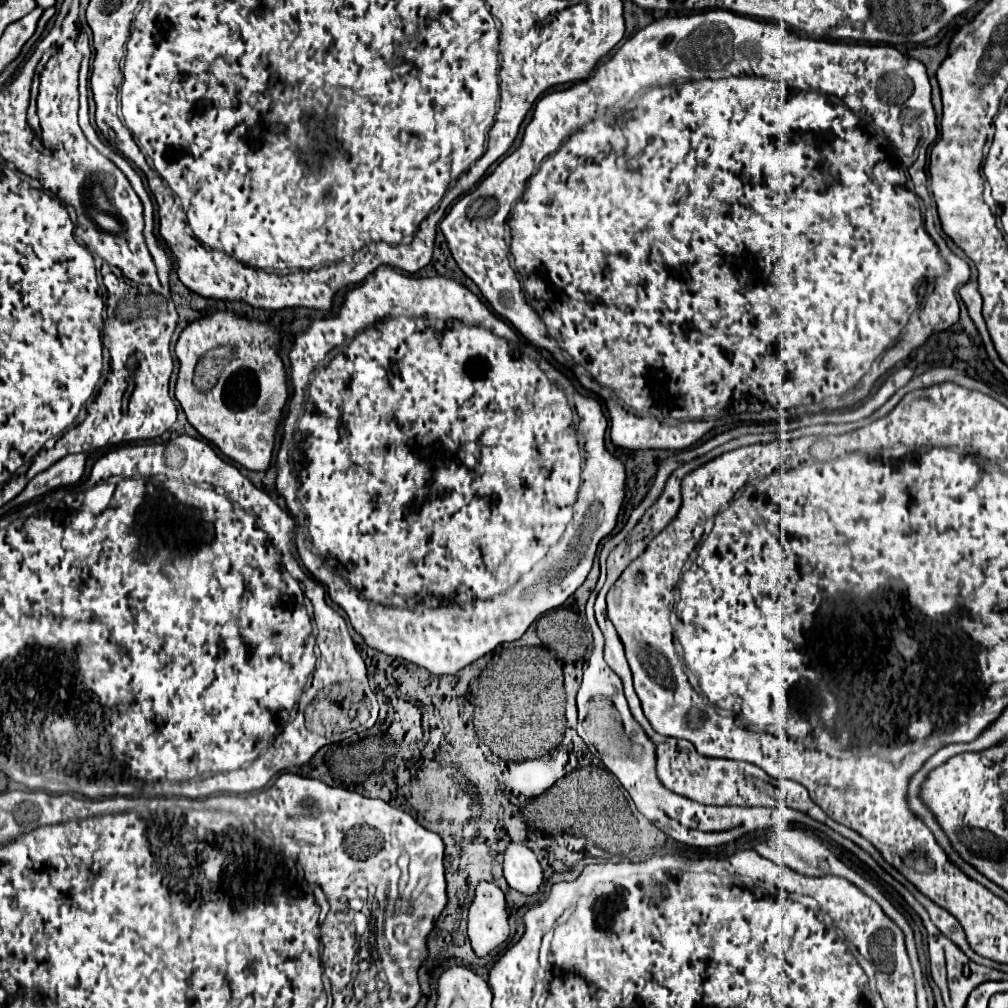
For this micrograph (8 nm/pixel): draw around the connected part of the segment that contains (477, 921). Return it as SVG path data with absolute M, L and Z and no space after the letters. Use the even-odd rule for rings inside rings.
M494 882L476 886L474 902L468 910L468 936L478 956L488 956L508 938L508 914L502 890Z

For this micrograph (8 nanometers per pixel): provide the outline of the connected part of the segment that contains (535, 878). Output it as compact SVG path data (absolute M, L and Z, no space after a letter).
M508 842L504 850L504 878L510 888L522 894L534 894L542 884L542 868L524 842Z

